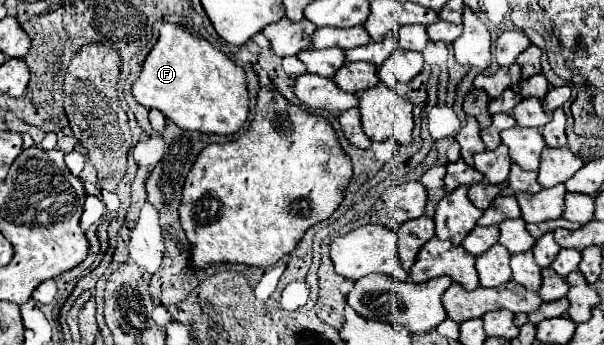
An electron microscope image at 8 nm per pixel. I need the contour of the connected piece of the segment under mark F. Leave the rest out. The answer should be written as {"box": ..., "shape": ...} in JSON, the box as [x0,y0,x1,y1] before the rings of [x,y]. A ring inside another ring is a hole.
{"box":[131,24,249,136],"shape":[[[177,24],[161,26],[159,40],[147,54],[131,92],[141,106],[161,110],[183,130],[229,136],[245,126],[249,114],[245,70],[233,64],[205,38],[193,36],[187,28]]]}

